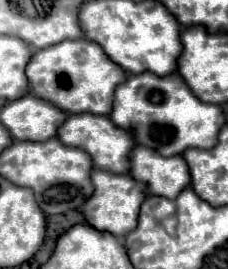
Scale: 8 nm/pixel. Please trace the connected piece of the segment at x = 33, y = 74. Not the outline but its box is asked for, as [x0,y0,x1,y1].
[27,39,127,115]

